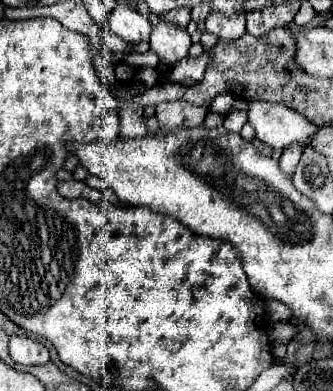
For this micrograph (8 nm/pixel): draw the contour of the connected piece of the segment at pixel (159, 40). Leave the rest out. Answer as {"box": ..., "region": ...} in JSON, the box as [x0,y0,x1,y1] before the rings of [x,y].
{"box":[149,18,191,66],"region":[[[165,18],[153,24],[149,42],[151,42],[151,50],[159,56],[161,64],[167,64],[167,66],[185,58],[191,46],[189,34],[183,28],[167,22]]]}

